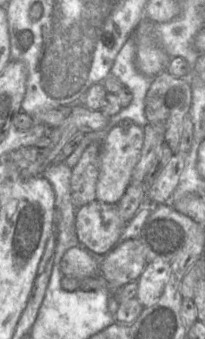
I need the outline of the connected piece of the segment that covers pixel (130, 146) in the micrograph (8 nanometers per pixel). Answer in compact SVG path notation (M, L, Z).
M124 120L108 132L101 147L100 168L96 184L97 200L105 203L118 203L126 192L143 147L143 128L131 120Z

